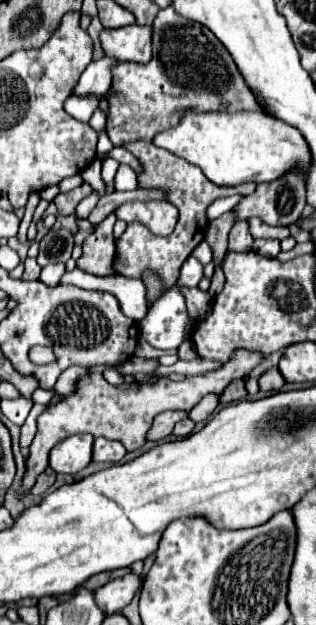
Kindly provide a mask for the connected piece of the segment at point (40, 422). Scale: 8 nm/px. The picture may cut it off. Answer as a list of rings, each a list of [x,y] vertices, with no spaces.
[[[237,351],[229,363],[225,363],[221,369],[185,377],[183,381],[171,381],[169,377],[159,379],[157,383],[121,383],[121,385],[109,385],[101,373],[87,373],[77,379],[75,391],[71,395],[61,397],[57,403],[51,403],[39,417],[37,417],[37,435],[31,443],[31,455],[27,459],[27,469],[21,479],[19,493],[27,495],[39,473],[47,469],[49,451],[61,441],[67,439],[73,433],[89,433],[93,437],[107,437],[113,441],[123,443],[127,451],[135,451],[145,443],[145,435],[153,423],[153,419],[163,411],[191,411],[193,405],[197,405],[205,395],[209,393],[221,393],[233,379],[243,379],[257,363],[261,363],[259,355],[253,355],[253,351]]]

